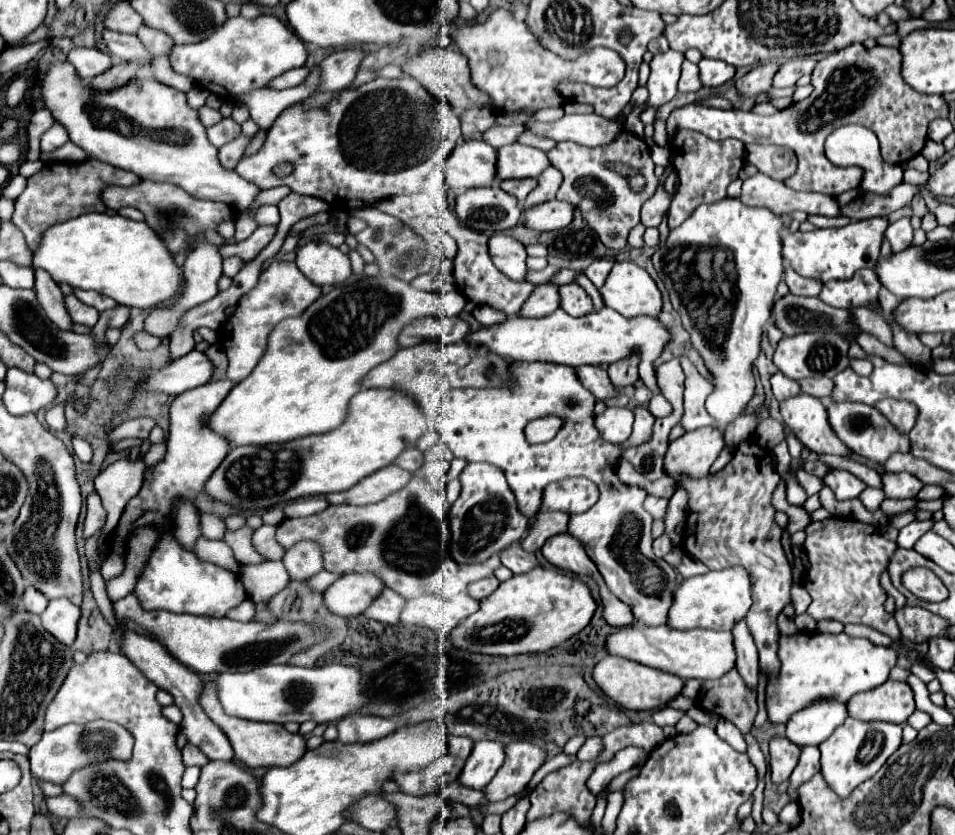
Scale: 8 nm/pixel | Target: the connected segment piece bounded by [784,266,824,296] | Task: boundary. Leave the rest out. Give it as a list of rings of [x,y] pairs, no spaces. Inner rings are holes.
[[[786,266],[786,270],[784,270],[784,280],[786,280],[790,292],[798,294],[798,296],[818,296],[824,286],[816,278],[804,278],[804,276],[796,274],[790,266]]]

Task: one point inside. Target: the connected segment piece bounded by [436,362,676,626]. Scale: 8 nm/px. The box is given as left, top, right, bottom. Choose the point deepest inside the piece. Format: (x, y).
(480, 424)

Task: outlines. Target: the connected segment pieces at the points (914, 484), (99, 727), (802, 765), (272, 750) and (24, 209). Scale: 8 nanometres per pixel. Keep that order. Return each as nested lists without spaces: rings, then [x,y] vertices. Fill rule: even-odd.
[[[908,472],[886,474],[882,476],[882,482],[886,498],[914,498],[924,488],[924,484]]]
[[[96,720],[96,722],[88,722],[88,724],[66,724],[52,732],[46,732],[42,736],[42,740],[30,748],[28,758],[30,758],[32,774],[38,780],[62,786],[72,776],[72,772],[82,770],[86,766],[92,766],[92,764],[98,764],[98,762],[104,762],[110,758],[112,760],[130,760],[132,746],[134,746],[134,738],[126,728],[122,728],[120,724],[114,724],[114,722]],[[102,732],[108,734],[106,742],[96,744],[96,734],[102,734]]]
[[[806,746],[802,748],[800,760],[796,770],[790,776],[790,786],[788,786],[788,796],[790,802],[798,802],[798,788],[808,782],[814,774],[820,772],[820,752],[816,746]]]
[[[212,682],[204,684],[202,690],[202,708],[204,712],[224,730],[224,734],[228,736],[236,760],[242,762],[246,768],[272,768],[272,766],[290,766],[294,762],[298,762],[304,752],[306,752],[306,738],[300,734],[290,734],[284,730],[284,726],[280,724],[260,724],[260,722],[244,722],[240,718],[232,718],[228,716],[222,706],[220,700],[216,698],[216,690],[212,690]]]
[[[88,158],[78,164],[74,164],[74,162],[44,164],[44,168],[38,174],[28,178],[26,190],[16,200],[12,224],[16,224],[22,230],[28,246],[32,250],[36,250],[40,246],[44,232],[50,226],[54,226],[58,222],[66,222],[70,218],[78,218],[88,212],[106,212],[106,206],[100,202],[100,190],[104,190],[104,186],[108,186],[108,184],[132,186],[138,180],[140,178],[134,172],[120,170],[112,164],[106,164],[96,158]]]

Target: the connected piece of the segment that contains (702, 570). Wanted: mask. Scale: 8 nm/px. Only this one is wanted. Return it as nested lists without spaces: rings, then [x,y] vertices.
[[[684,554],[682,564],[680,564],[676,570],[678,570],[684,578],[688,578],[688,576],[696,576],[696,574],[706,574],[706,572],[708,572],[708,568],[706,568],[702,562],[696,562],[696,560],[688,558],[688,554]]]

